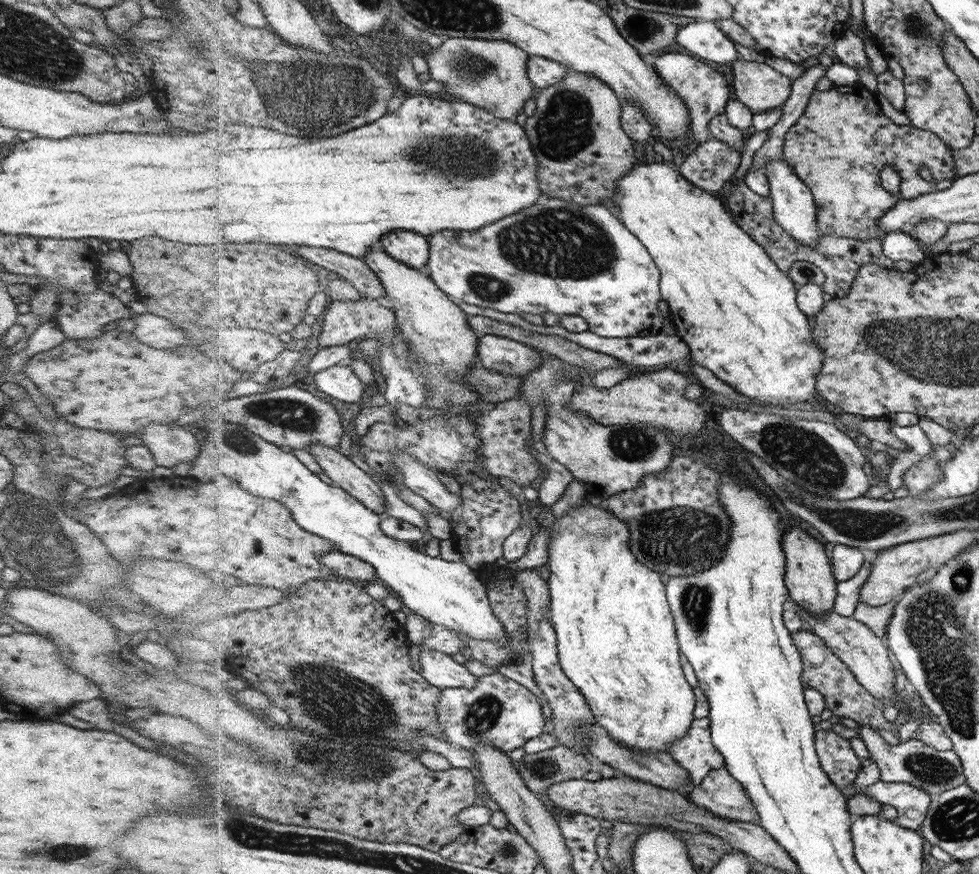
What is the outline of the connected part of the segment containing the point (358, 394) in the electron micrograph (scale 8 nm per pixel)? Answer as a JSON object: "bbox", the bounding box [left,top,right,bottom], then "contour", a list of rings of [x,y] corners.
{"bbox":[313,364,366,404],"contour":[[[340,364],[323,370],[313,380],[320,391],[343,402],[359,404],[366,393],[366,384],[350,364]]]}

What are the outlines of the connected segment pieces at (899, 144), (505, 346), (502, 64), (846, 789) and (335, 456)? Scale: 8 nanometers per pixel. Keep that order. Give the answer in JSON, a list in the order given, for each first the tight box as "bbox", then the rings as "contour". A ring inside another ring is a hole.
[{"bbox":[783,84,958,242],"contour":[[[862,84],[834,85],[826,91],[815,90],[798,124],[794,124],[786,134],[783,159],[812,190],[813,199],[817,205],[817,228],[822,235],[850,237],[862,242],[882,240],[886,232],[879,228],[881,216],[885,215],[886,211],[892,210],[900,199],[910,200],[933,193],[938,181],[953,181],[958,178],[950,148],[940,137],[911,125],[896,126],[894,124],[894,128],[886,128],[890,126],[890,118],[886,118],[884,114],[872,114],[866,108],[866,100],[870,98],[870,94],[872,90],[866,90],[865,85]],[[886,166],[893,166],[902,179],[899,194],[890,194],[881,186],[880,173]],[[922,166],[932,171],[935,184],[926,182],[920,176]]]},{"bbox":[477,334,543,377],"contour":[[[479,334],[477,357],[480,366],[521,377],[541,365],[543,353],[511,338]]]},{"bbox":[428,37,534,120],"contour":[[[448,37],[436,49],[428,52],[428,64],[433,79],[448,87],[455,100],[484,108],[500,120],[514,120],[534,92],[528,77],[529,53],[505,40],[482,40]]]},{"bbox":[841,779,932,831],"contour":[[[881,779],[860,794],[856,794],[853,784],[843,786],[841,792],[847,800],[856,795],[864,795],[876,800],[881,805],[890,804],[890,806],[894,806],[897,810],[897,818],[893,821],[904,828],[914,829],[915,831],[923,823],[932,799],[928,792],[913,784],[886,782]]]},{"bbox":[309,443,388,518],"contour":[[[316,443],[309,450],[317,458],[326,475],[345,488],[352,496],[358,497],[371,509],[379,512],[384,518],[388,517],[386,494],[382,492],[380,484],[374,480],[372,475],[362,470],[360,466],[356,466],[354,461],[339,452],[338,448]]]}]

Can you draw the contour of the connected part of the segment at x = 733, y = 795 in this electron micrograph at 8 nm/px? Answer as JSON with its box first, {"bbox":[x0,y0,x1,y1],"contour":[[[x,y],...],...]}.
{"bbox":[687,766,760,824],"contour":[[[724,766],[714,771],[687,792],[688,799],[716,816],[733,821],[759,824],[760,814],[745,787]]]}

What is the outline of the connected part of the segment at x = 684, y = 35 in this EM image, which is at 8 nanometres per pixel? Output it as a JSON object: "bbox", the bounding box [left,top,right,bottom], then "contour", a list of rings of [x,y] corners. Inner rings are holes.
{"bbox":[675,21,740,63],"contour":[[[695,21],[683,26],[675,36],[675,42],[692,52],[697,58],[718,62],[732,63],[740,55],[730,40],[715,21]]]}

